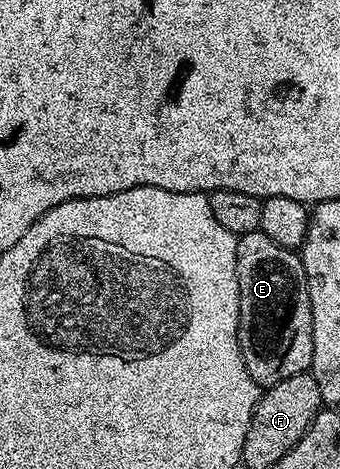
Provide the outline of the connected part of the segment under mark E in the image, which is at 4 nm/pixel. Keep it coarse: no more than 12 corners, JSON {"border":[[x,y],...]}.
{"border":[[237,238],[243,363],[258,387],[306,372],[300,256]]}

